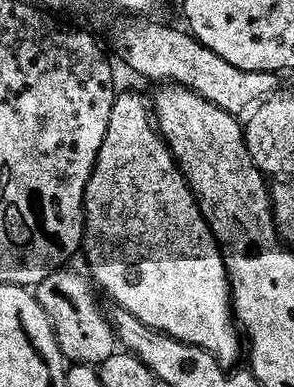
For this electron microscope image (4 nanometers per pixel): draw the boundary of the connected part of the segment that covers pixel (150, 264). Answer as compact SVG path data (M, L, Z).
M119 92L115 96L108 115L108 125L104 131L104 139L100 143L98 158L86 184L86 198L82 201L82 207L84 210L84 253L86 249L86 261L90 264L91 274L89 273L89 276L92 278L93 284L99 290L102 288L115 301L113 304L117 308L126 309L132 315L136 315L136 319L140 319L140 323L164 331L169 337L175 337L189 345L207 349L217 361L222 362L223 366L233 366L230 364L238 357L238 337L240 341L240 333L232 324L231 312L227 309L227 306L225 309L222 305L222 293L224 297L222 250L214 239L214 232L208 227L208 223L198 210L198 205L194 202L194 192L190 189L190 184L182 176L181 171L178 170L174 156L170 154L169 147L162 140L162 135L158 132L151 114L148 112L147 102L146 105L142 102L140 94Z

